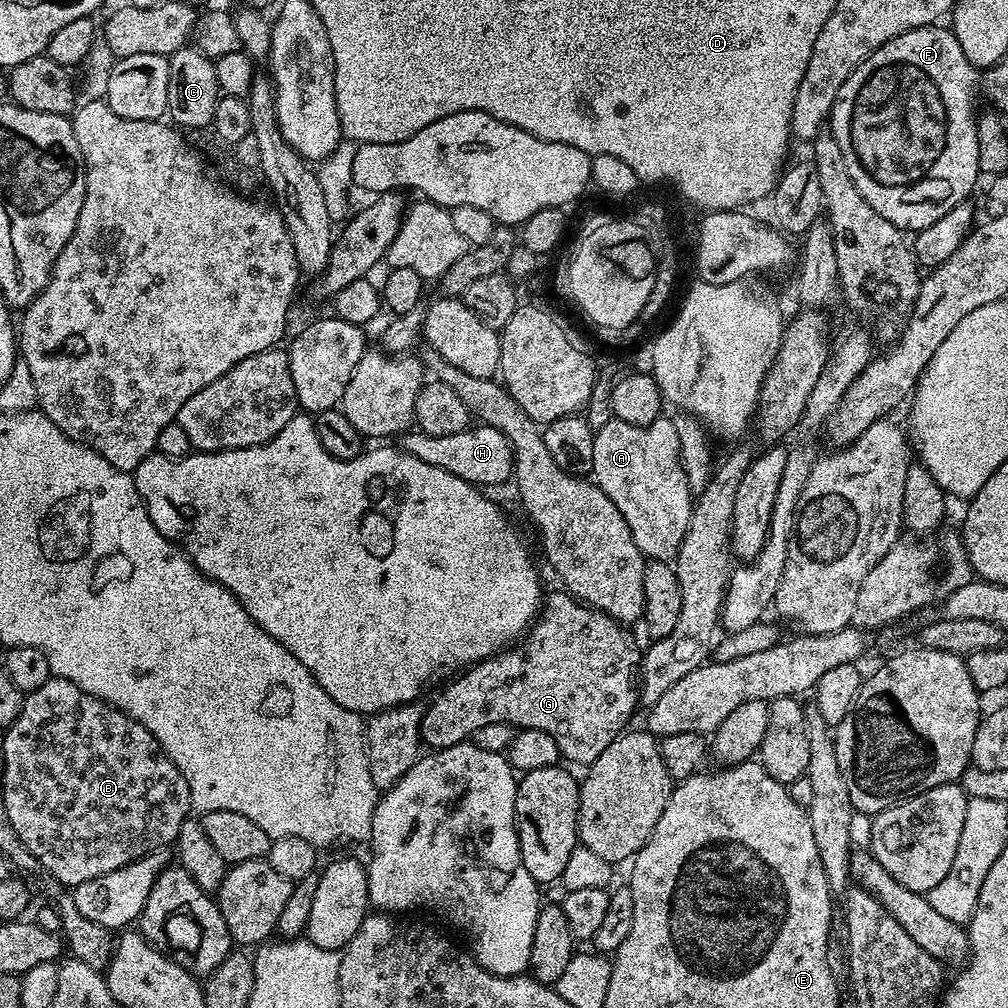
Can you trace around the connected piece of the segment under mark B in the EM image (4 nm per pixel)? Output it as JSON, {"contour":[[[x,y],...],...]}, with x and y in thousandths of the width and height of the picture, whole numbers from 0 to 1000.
{"contour":[[[49,673],[38,685],[27,688],[22,700],[22,708],[3,727],[2,740],[6,744],[6,764],[2,768],[4,774],[4,806],[8,809],[8,817],[16,824],[18,832],[24,836],[24,841],[57,873],[60,877],[68,877],[68,882],[73,883],[81,875],[89,875],[93,871],[101,871],[101,867],[109,867],[121,859],[125,859],[134,853],[140,853],[148,845],[157,845],[174,838],[177,831],[177,823],[181,823],[181,815],[188,813],[191,805],[190,793],[188,792],[188,780],[173,760],[173,756],[161,744],[161,740],[133,712],[126,710],[121,704],[111,702],[105,696],[85,688],[73,677]]]}

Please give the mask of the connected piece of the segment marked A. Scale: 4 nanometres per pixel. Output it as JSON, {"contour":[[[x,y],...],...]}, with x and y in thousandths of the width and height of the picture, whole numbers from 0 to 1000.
{"contour":[[[608,415],[601,423],[590,426],[589,454],[586,475],[617,508],[633,546],[643,556],[666,557],[670,553],[685,522],[688,489],[685,486],[679,463],[675,457],[675,427],[662,415],[641,423],[629,423]]]}

